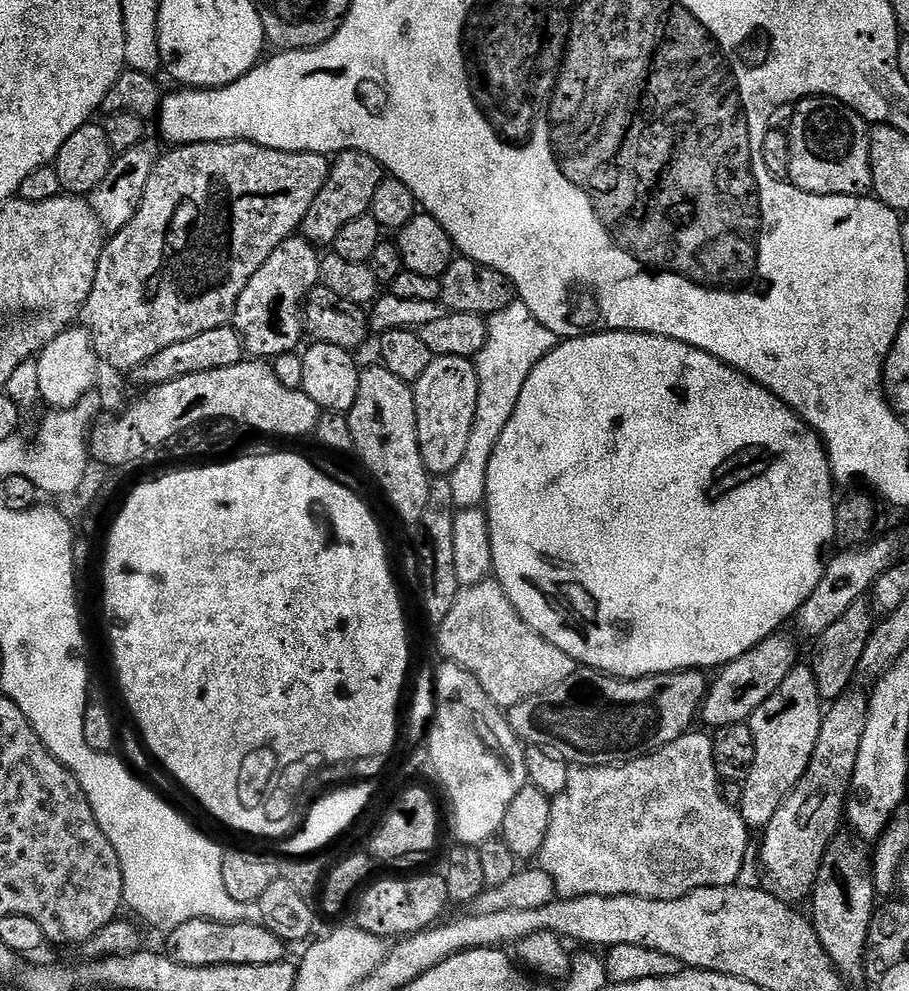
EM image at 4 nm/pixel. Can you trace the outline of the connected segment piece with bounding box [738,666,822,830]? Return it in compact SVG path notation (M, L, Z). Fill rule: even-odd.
M797 666L786 674L786 682L782 682L782 686L778 686L778 690L774 690L774 694L770 694L747 721L754 734L754 762L742 781L744 789L738 799L738 811L749 829L763 830L806 774L810 758L818 746L822 719L820 704L822 697L816 685L816 675L811 667Z

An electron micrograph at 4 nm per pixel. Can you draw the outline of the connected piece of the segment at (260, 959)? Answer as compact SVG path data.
M191 920L167 933L166 955L182 966L222 966L223 964L245 964L246 966L270 966L270 962L285 959L286 942L278 938L263 923L227 924L224 920Z

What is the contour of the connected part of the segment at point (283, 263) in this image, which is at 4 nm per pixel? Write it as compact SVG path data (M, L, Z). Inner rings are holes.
M303 235L289 236L266 258L258 274L250 278L246 290L242 290L234 327L244 339L244 350L249 357L275 358L301 347L300 339L306 336L302 309L309 292L321 283L320 256L316 252L319 252L317 245L305 240Z

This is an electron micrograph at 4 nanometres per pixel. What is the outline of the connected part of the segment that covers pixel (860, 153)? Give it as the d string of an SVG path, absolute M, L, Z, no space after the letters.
M809 98L795 105L792 125L786 128L790 142L790 170L788 180L803 192L819 196L864 196L872 186L870 162L869 121L831 98Z

